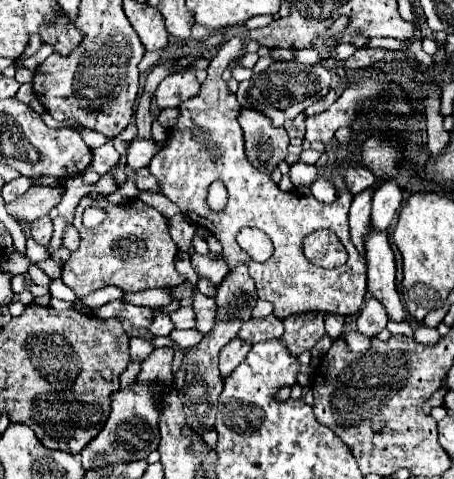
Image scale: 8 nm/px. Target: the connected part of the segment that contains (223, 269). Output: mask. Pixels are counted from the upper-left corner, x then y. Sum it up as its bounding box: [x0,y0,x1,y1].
[192,255,228,287]

